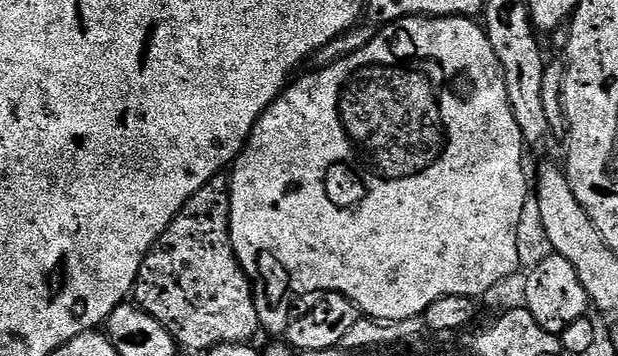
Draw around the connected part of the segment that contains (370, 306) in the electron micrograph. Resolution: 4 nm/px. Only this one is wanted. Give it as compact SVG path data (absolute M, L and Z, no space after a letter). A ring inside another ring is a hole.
M408 16L402 20L394 20L393 23L384 25L380 29L378 36L373 36L362 48L354 50L350 56L345 56L342 60L337 60L334 64L329 64L326 68L321 68L318 72L313 72L310 76L305 76L302 80L290 83L281 96L269 107L257 120L257 125L253 127L253 133L249 136L249 142L245 149L241 151L235 163L232 165L231 179L229 180L229 244L235 250L237 260L241 264L241 269L249 275L249 282L253 286L253 301L255 310L259 314L259 322L262 329L267 333L284 333L290 319L289 303L293 296L305 296L308 292L324 294L327 292L338 292L356 306L358 313L362 317L370 320L383 320L392 322L395 320L406 320L416 316L424 316L427 306L439 302L439 298L448 296L471 296L481 298L484 292L492 290L496 284L501 284L517 268L517 263L521 260L521 248L517 245L517 231L521 228L521 219L525 216L525 203L530 203L529 180L525 177L525 151L527 145L521 136L519 122L515 122L515 114L511 114L511 106L507 102L507 86L501 73L499 62L495 58L495 50L491 50L489 37L485 35L484 27L480 23L463 16Z

